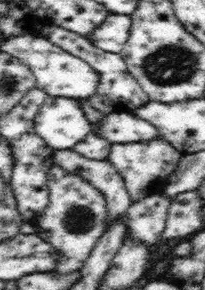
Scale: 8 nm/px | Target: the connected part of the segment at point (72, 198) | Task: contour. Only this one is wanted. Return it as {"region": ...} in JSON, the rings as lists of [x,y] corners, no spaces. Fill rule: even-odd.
{"region":[[[57,164],[48,170],[49,201],[45,212],[37,218],[35,234],[57,250],[57,263],[51,272],[68,274],[83,267],[98,239],[106,230],[106,199],[102,192],[84,181],[82,177],[66,172]]]}

